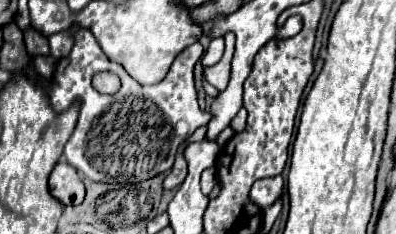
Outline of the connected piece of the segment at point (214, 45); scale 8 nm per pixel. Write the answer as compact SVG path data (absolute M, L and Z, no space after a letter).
M213 39L209 45L209 65L215 65L223 55L223 39Z

